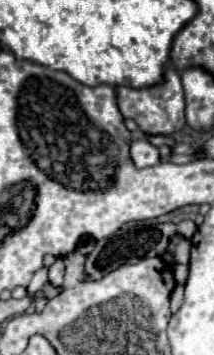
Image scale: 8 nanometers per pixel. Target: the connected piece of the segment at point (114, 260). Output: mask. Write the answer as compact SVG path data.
M183 221L179 225L173 223L153 223L153 225L139 225L135 229L129 229L127 233L115 235L111 239L103 239L95 243L95 249L87 255L87 265L85 271L91 279L99 279L119 267L121 263L135 263L143 257L159 257L167 249L167 239L171 235L181 235L181 237L191 237L195 233L195 223L193 221Z

